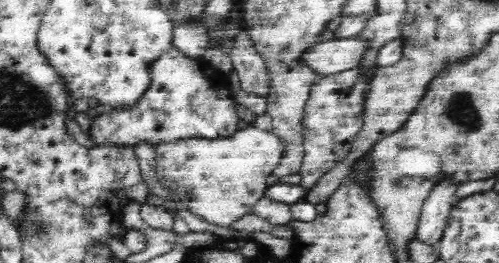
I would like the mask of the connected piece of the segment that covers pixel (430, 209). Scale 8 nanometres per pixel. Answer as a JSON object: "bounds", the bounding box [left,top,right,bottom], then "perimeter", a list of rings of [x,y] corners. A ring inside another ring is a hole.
{"bounds":[417,179,457,245],"perimeter":[[[445,179],[427,195],[419,218],[417,239],[427,245],[436,245],[441,241],[447,227],[449,212],[454,207],[454,194],[457,183]]]}

